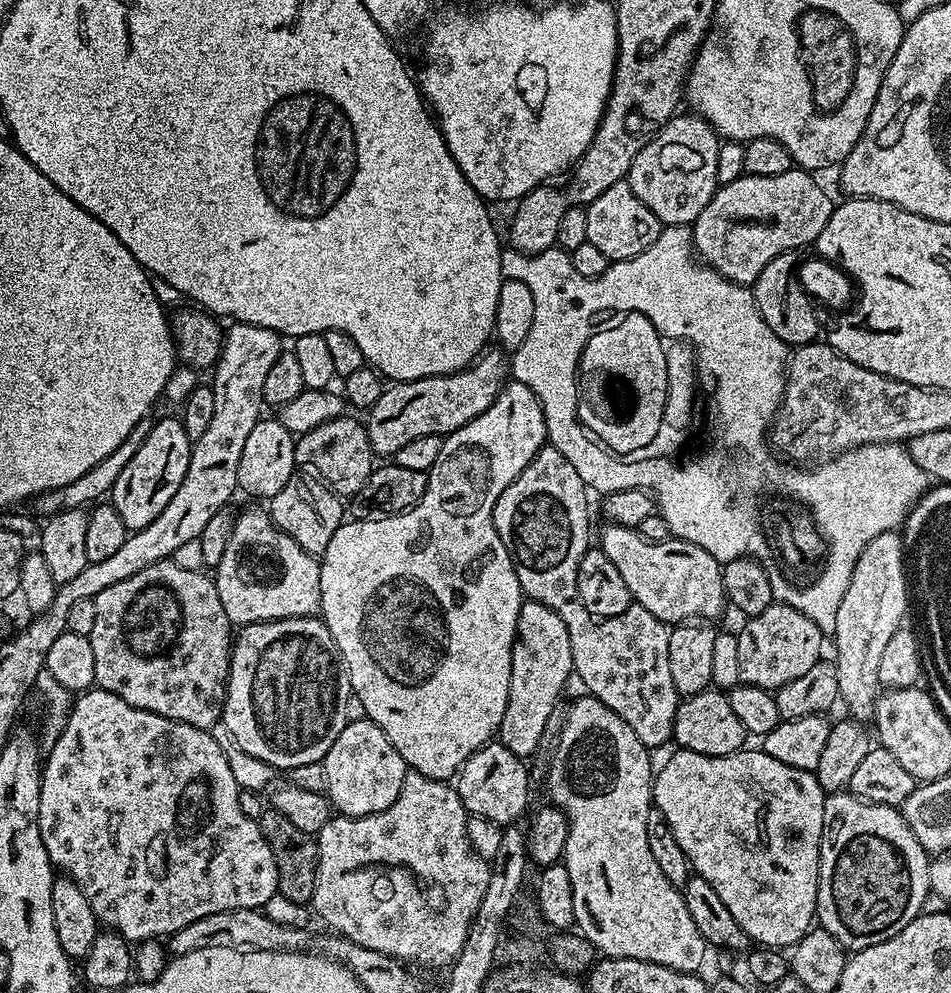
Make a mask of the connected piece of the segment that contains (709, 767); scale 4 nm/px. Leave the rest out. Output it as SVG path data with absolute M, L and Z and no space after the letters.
M689 748L676 750L676 753L661 768L659 765L655 773L652 781L652 803L655 811L660 812L662 818L666 818L666 822L670 822L670 831L674 834L674 838L678 838L678 846L686 850L686 858L692 864L693 873L710 882L714 894L718 894L718 898L722 898L722 902L726 905L726 910L734 914L734 922L742 926L749 941L765 948L788 950L810 931L816 920L816 903L820 885L820 839L826 789L813 773L798 770L794 766L786 766L786 762L778 762L778 758L770 758L770 754L762 750L748 751L731 752L725 756L707 756L691 752Z

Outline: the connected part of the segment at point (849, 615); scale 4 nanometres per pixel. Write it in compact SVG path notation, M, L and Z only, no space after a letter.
M896 530L883 532L882 534L878 534L878 538L874 538L866 545L866 547L864 547L854 568L850 586L846 589L846 595L842 598L842 606L838 606L838 622L836 623L836 631L834 633L834 639L836 639L836 657L834 657L834 663L838 670L840 700L842 701L842 704L845 704L845 706L848 707L847 715L857 722L863 722L863 720L871 721L876 715L876 701L878 699L878 691L876 692L876 688L879 689L881 687L881 682L878 678L878 665L880 665L884 647L889 644L890 638L894 638L894 634L905 623L904 615L908 612L908 584L910 588L910 572L908 574L907 570L904 569L904 544L900 541L900 534L901 533Z

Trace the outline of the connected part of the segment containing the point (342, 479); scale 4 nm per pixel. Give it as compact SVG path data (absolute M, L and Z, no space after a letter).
M351 414L339 416L330 422L322 422L322 426L314 426L314 430L302 434L296 440L296 463L300 466L309 464L313 468L311 471L337 496L356 496L358 490L366 486L366 478L370 478L374 467L374 453L367 427L361 421L359 424Z

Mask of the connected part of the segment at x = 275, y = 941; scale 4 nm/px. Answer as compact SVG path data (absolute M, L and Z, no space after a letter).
M243 908L242 910L219 911L208 914L197 921L184 926L169 937L169 951L173 955L193 953L204 949L230 949L267 951L267 952L299 952L307 951L312 940L308 931L294 926L280 924L264 915L259 909Z

